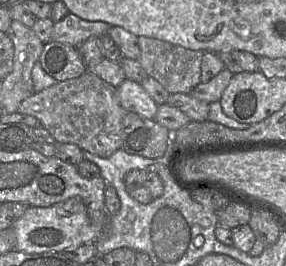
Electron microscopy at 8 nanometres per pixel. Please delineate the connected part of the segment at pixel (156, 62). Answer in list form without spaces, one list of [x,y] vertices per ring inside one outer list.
[[[138,36],[138,43],[140,64],[148,76],[156,79],[171,94],[191,93],[200,84],[203,55],[205,52],[211,51],[192,50],[148,36]]]

